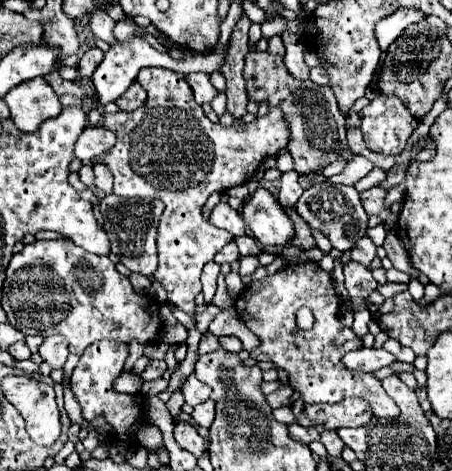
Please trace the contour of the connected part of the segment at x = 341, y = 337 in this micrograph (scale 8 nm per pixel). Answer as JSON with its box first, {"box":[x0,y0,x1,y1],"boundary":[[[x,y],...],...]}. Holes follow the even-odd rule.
{"box":[235,261,399,419],"boundary":[[[305,261],[305,263],[289,263],[285,269],[281,269],[279,273],[275,273],[271,279],[263,279],[261,285],[249,285],[241,297],[235,301],[235,309],[237,315],[241,317],[241,321],[247,325],[249,331],[253,331],[259,337],[259,347],[255,347],[251,351],[251,359],[255,361],[273,361],[277,367],[285,369],[289,375],[289,385],[293,387],[293,391],[301,393],[301,399],[305,403],[339,403],[347,397],[361,397],[365,399],[375,417],[381,419],[395,419],[399,417],[399,407],[395,405],[395,401],[385,393],[381,381],[373,375],[373,373],[361,373],[361,371],[351,371],[343,365],[343,355],[353,351],[353,349],[361,349],[363,347],[363,339],[357,337],[349,327],[343,327],[339,321],[339,297],[333,289],[333,271],[325,271],[323,267],[319,267],[319,263],[315,261]],[[299,307],[309,307],[315,315],[315,325],[309,331],[303,331],[297,327],[295,323],[295,311]]]}

